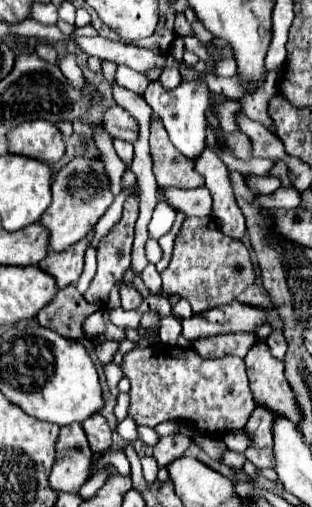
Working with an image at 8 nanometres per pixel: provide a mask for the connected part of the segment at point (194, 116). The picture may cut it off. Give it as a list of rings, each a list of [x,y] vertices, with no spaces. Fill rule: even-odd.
[[[185,79],[175,89],[167,91],[161,87],[161,83],[149,83],[145,91],[145,101],[151,105],[153,113],[159,115],[167,127],[167,133],[171,137],[171,143],[189,159],[197,159],[205,149],[205,111],[209,109],[211,97],[209,87],[203,83],[203,79]]]

